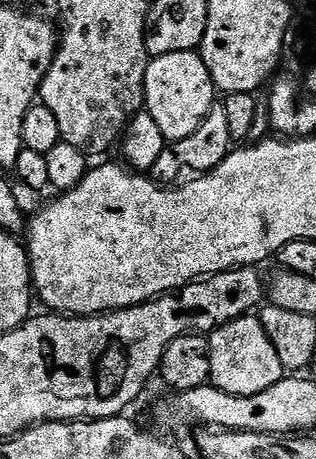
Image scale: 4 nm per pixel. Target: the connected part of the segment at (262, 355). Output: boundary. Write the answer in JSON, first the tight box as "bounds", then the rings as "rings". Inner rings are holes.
{"bounds":[207,316,285,396],"rings":[[[244,316],[219,326],[211,331],[207,347],[211,369],[209,382],[221,392],[229,392],[233,396],[257,396],[257,392],[273,388],[273,384],[285,376],[277,348],[273,348],[273,340],[265,336],[265,328],[258,316]]]}

